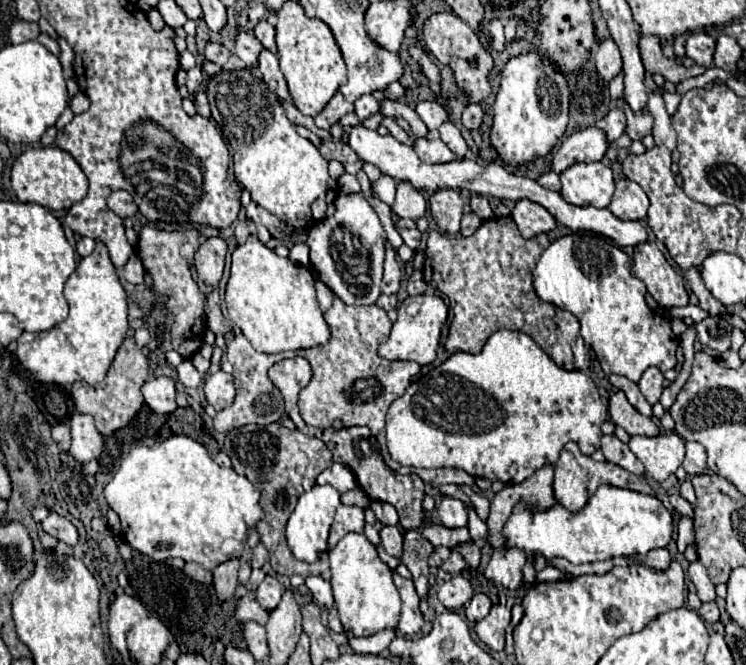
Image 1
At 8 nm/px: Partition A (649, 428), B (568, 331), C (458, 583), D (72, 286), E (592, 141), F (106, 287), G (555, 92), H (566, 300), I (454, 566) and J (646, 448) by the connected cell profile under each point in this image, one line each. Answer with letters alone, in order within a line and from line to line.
A
B
C
D F
E
G
H
I
J

